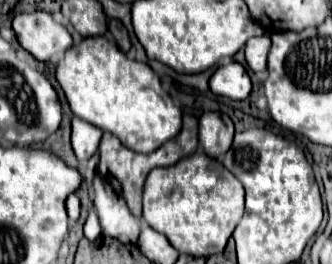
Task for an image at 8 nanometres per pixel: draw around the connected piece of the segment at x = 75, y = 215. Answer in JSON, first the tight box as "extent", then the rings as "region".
{"extent":[66,194,80,224],"region":[[[70,194],[68,200],[66,200],[66,210],[68,210],[68,218],[70,218],[70,224],[74,224],[78,218],[80,218],[80,200],[76,194]]]}

